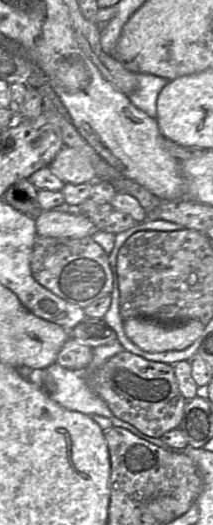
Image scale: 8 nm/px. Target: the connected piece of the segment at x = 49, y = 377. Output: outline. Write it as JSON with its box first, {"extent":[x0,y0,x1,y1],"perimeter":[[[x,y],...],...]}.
{"extent":[27,341,124,419],"perimeter":[[[118,341],[110,345],[100,345],[92,348],[93,359],[85,368],[73,370],[54,363],[44,369],[33,369],[27,380],[47,396],[53,392],[54,394],[49,395],[49,397],[68,410],[77,411],[86,415],[100,415],[111,419],[113,417],[112,411],[109,409],[107,403],[91,388],[89,385],[89,377],[109,358],[124,350],[124,347]]]}

